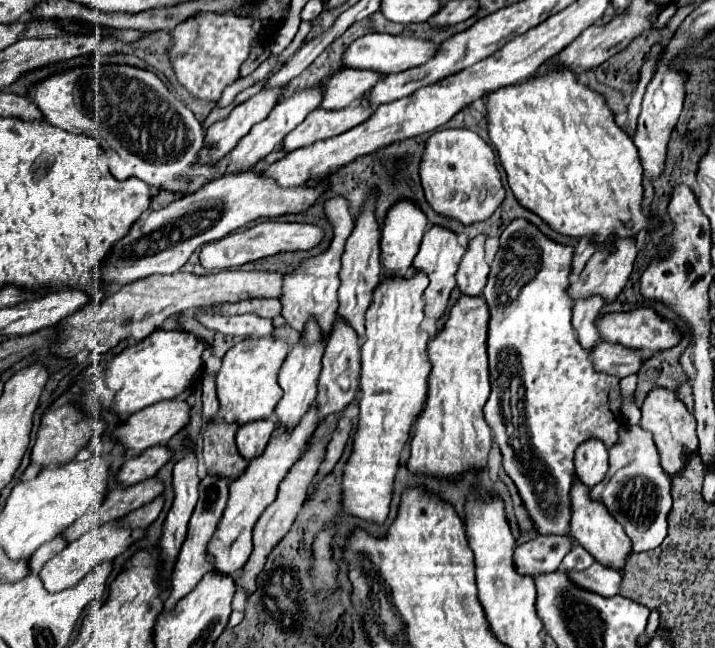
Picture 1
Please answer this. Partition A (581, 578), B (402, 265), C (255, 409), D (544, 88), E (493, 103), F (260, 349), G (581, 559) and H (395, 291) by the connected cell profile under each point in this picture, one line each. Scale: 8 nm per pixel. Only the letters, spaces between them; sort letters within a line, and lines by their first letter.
A
B
C F
D E
G
H

